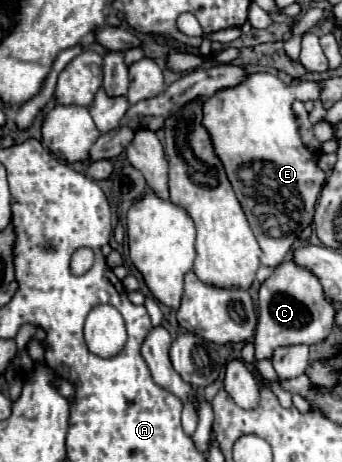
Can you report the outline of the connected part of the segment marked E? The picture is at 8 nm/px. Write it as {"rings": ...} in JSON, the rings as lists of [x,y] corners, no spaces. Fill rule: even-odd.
{"rings":[[[251,73],[249,79],[245,79],[245,83],[233,89],[217,91],[217,95],[213,95],[209,103],[205,103],[205,127],[209,129],[215,151],[225,165],[227,177],[237,193],[237,199],[245,211],[253,235],[257,237],[257,243],[263,251],[261,263],[267,267],[277,267],[279,263],[283,263],[299,233],[311,225],[319,191],[325,185],[325,171],[319,167],[319,157],[325,155],[325,143],[321,143],[317,151],[309,151],[303,145],[303,155],[293,145],[285,145],[287,143],[285,139],[301,139],[299,123],[293,113],[293,103],[317,99],[317,97],[319,97],[319,87],[315,81],[285,83],[271,73]]]}

